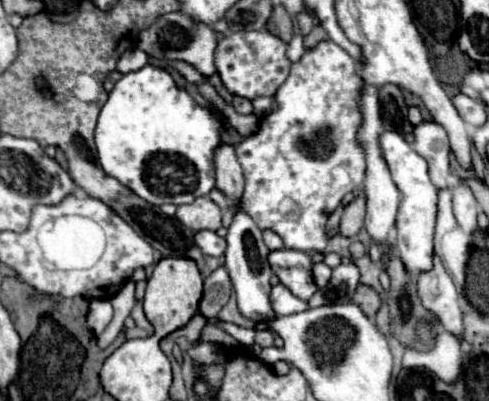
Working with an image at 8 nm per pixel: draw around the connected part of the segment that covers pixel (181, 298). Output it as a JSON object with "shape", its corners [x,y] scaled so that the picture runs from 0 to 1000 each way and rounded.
{"shape":[[[331,643],[319,663],[311,688],[303,693],[299,733],[290,758],[299,763],[299,793],[315,813],[315,828],[335,843],[368,818],[376,818],[389,793],[405,778],[405,758],[413,743],[413,688],[405,663],[389,653],[389,643]]]}

